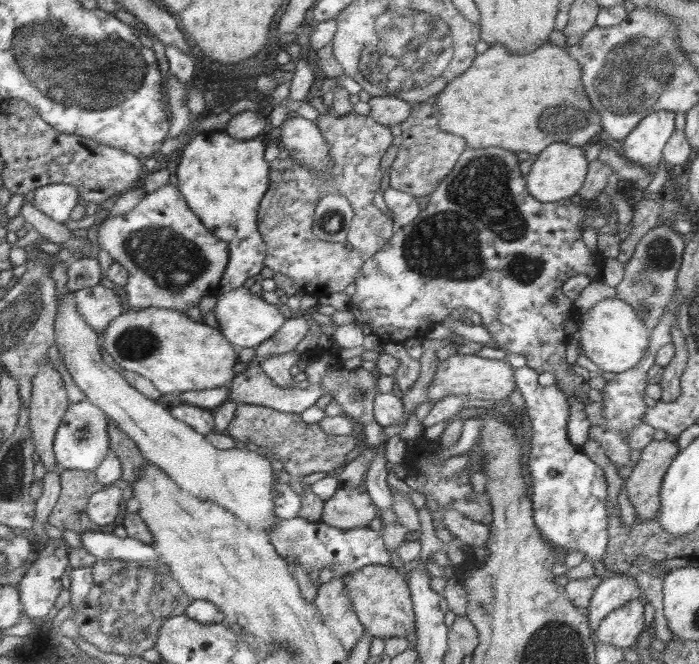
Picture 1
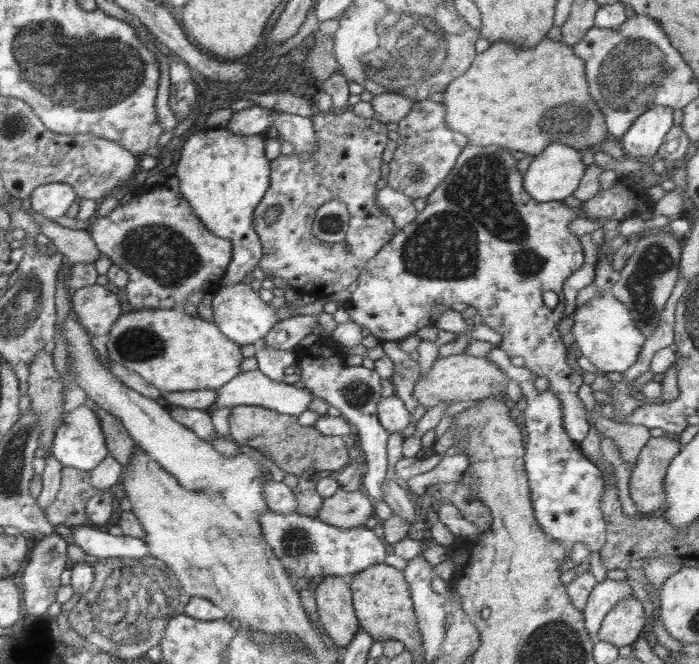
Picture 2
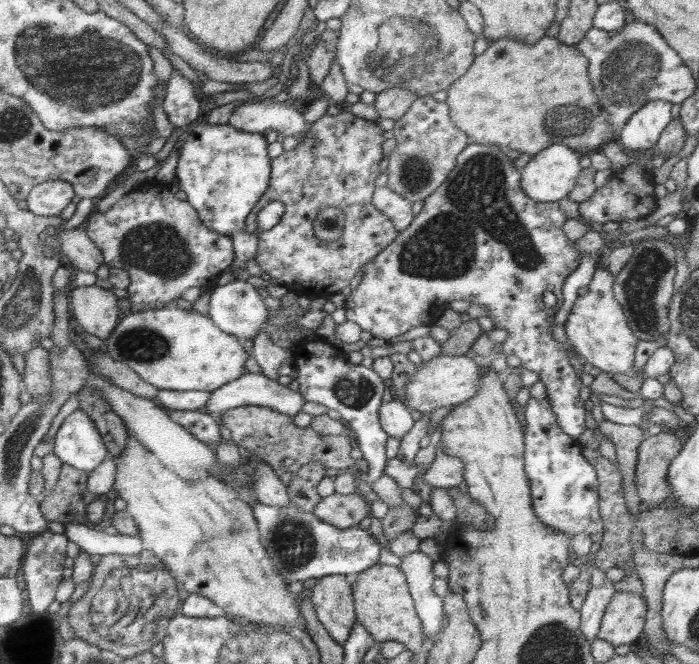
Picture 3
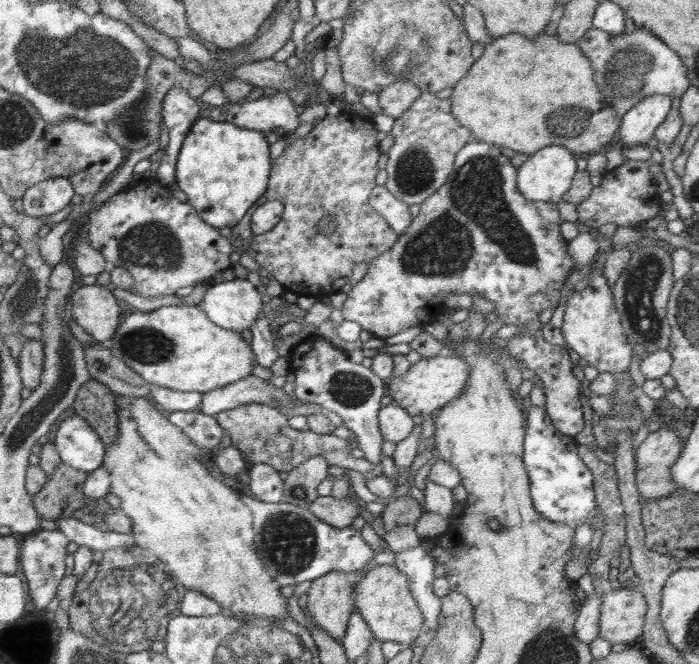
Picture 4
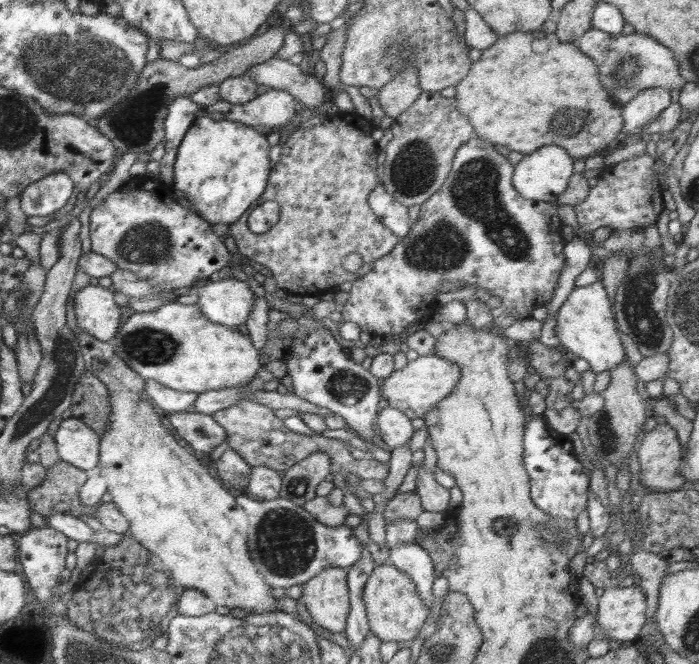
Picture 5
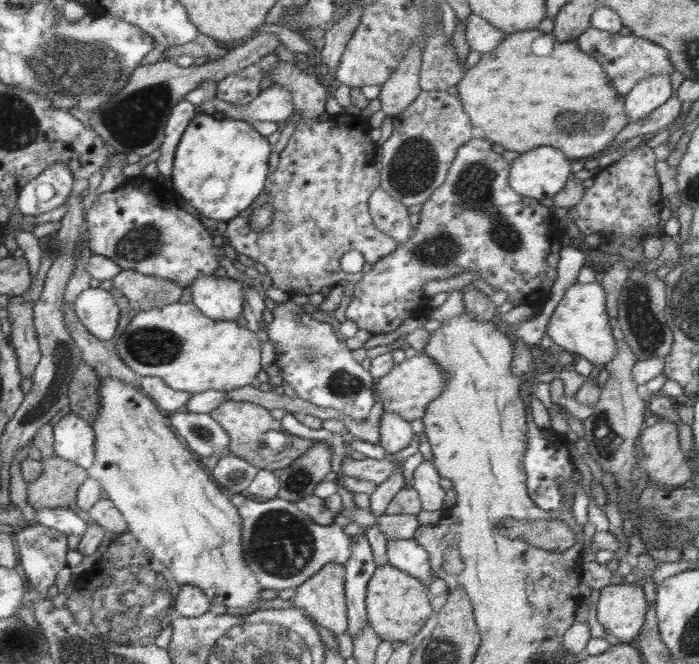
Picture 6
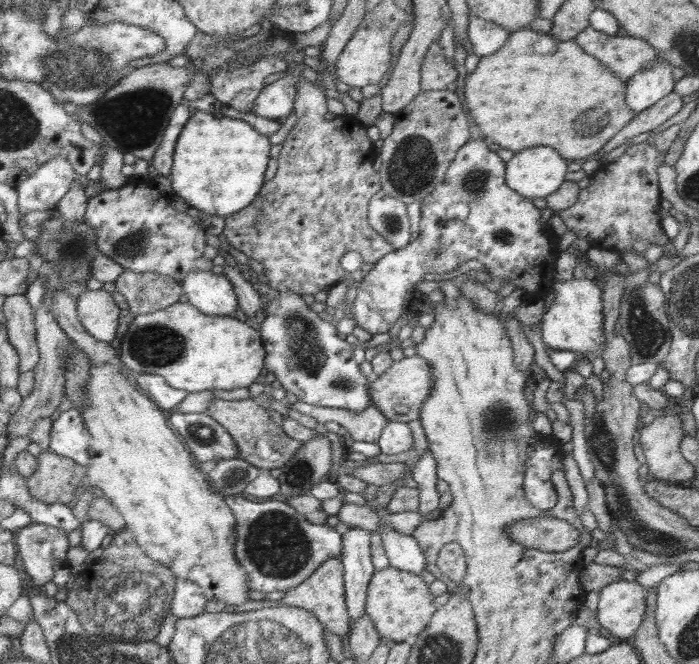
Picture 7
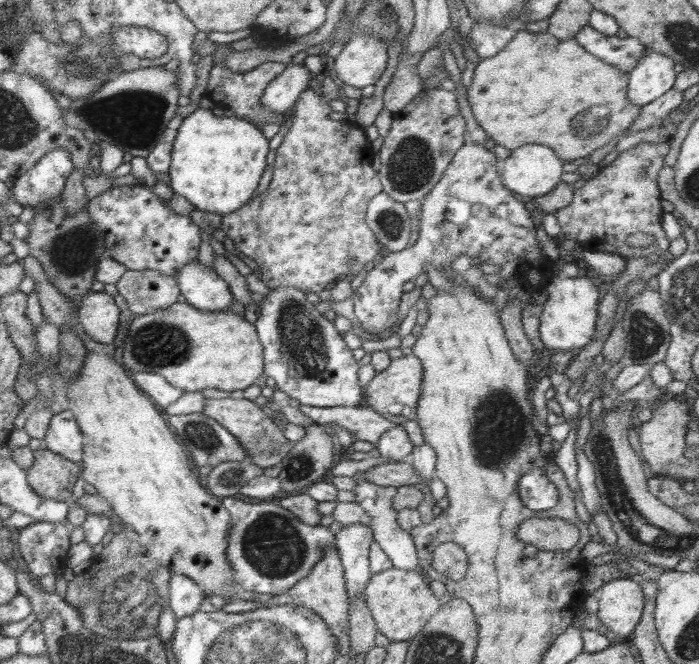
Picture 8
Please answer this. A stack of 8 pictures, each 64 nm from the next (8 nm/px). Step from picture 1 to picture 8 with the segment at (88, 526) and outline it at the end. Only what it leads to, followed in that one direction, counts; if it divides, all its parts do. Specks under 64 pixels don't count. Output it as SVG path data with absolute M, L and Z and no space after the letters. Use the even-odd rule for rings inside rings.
M42 446L33 452L34 464L26 471L33 493L42 499L70 503L76 482L83 476L79 463L59 456Z

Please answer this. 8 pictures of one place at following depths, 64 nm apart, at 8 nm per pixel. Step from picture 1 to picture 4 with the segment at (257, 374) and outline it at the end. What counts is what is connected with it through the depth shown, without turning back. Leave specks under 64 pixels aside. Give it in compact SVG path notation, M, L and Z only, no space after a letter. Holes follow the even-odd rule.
M250 373L242 380L202 393L202 403L197 410L210 416L216 416L220 412L247 403L268 405L273 401L279 403L277 404L278 410L288 411L290 408L295 408L292 396L286 394L282 387L274 387L270 380L258 378Z

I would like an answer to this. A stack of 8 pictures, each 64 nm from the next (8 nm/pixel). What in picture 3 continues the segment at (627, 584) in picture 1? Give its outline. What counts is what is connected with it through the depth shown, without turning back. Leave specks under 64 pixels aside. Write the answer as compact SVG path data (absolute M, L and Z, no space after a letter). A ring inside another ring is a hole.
M610 581L604 582L600 587L592 586L588 591L579 611L580 631L590 642L597 638L604 610L616 592L619 591Z

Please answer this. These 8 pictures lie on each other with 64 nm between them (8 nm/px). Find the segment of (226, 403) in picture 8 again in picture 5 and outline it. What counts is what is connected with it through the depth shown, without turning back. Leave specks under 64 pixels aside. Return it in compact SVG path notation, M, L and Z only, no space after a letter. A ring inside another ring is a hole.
M240 399L236 405L214 412L212 418L222 426L231 449L238 452L250 467L266 466L272 470L286 472L304 458L322 452L326 454L332 466L338 465L345 471L356 474L361 480L385 480L389 472L388 464L378 460L368 458L356 460L351 456L351 449L341 440L326 438L321 434L307 436L289 430L282 418L278 418L268 406L252 402L250 399Z

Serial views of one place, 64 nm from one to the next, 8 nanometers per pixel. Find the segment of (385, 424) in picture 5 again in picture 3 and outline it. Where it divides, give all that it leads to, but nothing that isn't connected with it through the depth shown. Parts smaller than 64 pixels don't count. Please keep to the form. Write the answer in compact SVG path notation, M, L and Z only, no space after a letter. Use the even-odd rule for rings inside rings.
M394 397L390 402L382 402L379 409L379 420L382 430L390 438L402 439L413 427L415 421L412 419L409 408Z

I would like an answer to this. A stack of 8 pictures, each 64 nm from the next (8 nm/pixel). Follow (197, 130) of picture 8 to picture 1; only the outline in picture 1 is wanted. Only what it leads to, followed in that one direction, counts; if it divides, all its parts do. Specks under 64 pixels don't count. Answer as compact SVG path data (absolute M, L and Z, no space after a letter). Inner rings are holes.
M223 130L198 131L197 136L182 147L182 158L177 167L177 187L186 199L188 207L198 216L202 224L214 235L228 242L229 261L226 265L219 288L215 294L226 294L243 286L248 278L256 276L264 267L266 245L258 231L258 210L260 201L270 184L269 162L264 159L265 145L258 138L238 140L230 138Z

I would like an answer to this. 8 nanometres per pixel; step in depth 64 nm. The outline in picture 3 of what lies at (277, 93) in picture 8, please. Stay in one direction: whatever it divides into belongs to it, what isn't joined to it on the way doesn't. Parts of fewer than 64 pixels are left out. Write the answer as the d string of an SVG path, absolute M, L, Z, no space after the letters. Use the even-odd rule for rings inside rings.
M270 99L256 103L248 101L235 107L228 124L248 133L262 134L266 130L275 130L281 134L281 138L298 136L299 141L306 138L312 128L312 124L304 120L303 113Z

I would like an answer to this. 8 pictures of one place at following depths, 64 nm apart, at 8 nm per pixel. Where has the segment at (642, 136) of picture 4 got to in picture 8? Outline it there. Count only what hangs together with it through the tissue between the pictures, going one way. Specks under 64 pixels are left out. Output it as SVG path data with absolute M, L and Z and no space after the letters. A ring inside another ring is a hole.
M646 50L645 56L627 76L627 96L634 106L646 106L673 88L675 63L660 52Z

